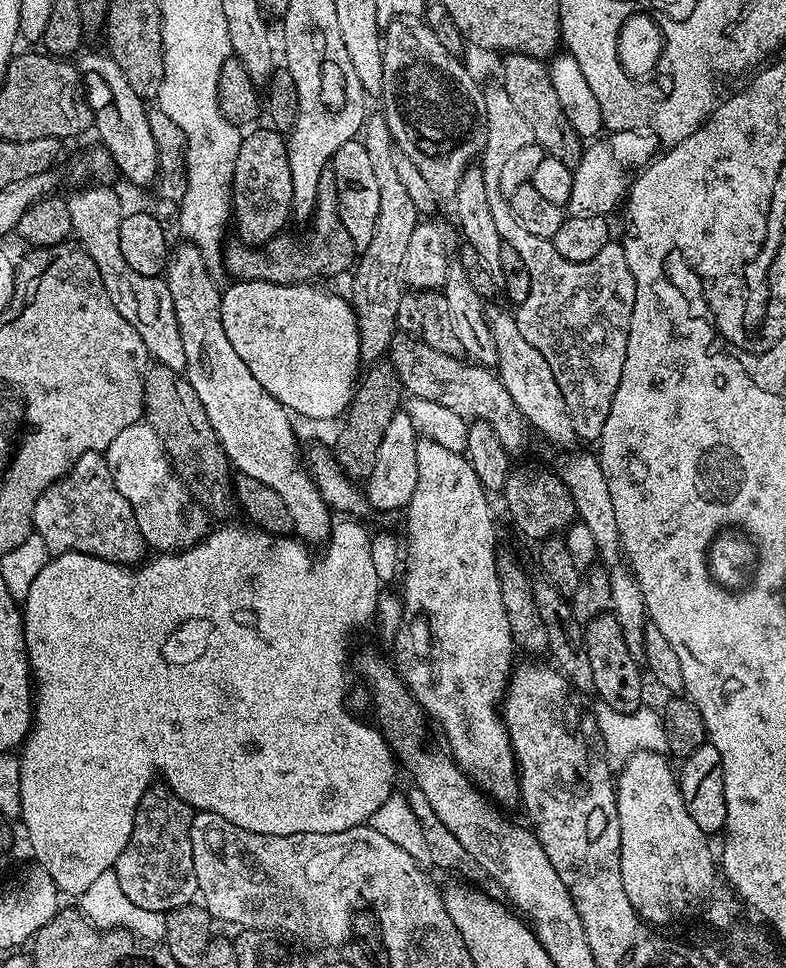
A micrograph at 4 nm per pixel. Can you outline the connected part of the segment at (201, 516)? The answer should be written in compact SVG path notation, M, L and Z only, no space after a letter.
M148 423L126 426L126 430L110 442L106 459L114 486L118 486L118 494L130 502L138 530L142 530L142 538L149 549L156 548L152 550L163 554L169 550L192 548L208 535L209 513L180 481L168 459L168 451Z

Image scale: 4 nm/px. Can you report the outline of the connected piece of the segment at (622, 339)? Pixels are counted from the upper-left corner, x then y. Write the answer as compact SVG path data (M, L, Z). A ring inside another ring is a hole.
M620 242L602 246L590 262L570 262L561 256L551 259L545 264L529 263L530 294L526 294L526 302L518 305L514 315L518 330L522 330L530 346L550 362L554 382L558 382L558 390L562 390L562 398L566 398L566 410L577 437L581 441L596 442L602 434L602 426L606 426L606 418L610 418L610 402L614 402L614 390L618 390L622 366L626 366L630 314L634 314L636 301L634 274L630 274L630 262L626 262L624 245Z

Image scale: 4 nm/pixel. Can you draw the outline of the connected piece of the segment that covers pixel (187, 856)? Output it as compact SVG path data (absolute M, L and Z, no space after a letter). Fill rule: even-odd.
M149 787L141 798L130 842L116 859L113 870L122 891L134 906L167 914L189 905L199 895L197 875L194 873L193 842L190 840L195 813L186 801L171 795L167 787L156 787Z

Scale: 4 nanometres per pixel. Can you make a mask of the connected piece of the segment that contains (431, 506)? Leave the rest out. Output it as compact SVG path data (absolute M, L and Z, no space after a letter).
M423 438L417 439L416 445L418 482L406 509L408 548L406 544L406 571L402 576L405 617L394 641L394 665L420 707L440 723L448 739L447 751L460 768L473 777L481 776L506 799L515 801L518 796L516 755L508 737L508 727L498 711L514 667L514 645L506 606L502 603L502 586L498 586L498 545L496 524L488 505L490 496L471 468L467 455L446 450L446 446Z

